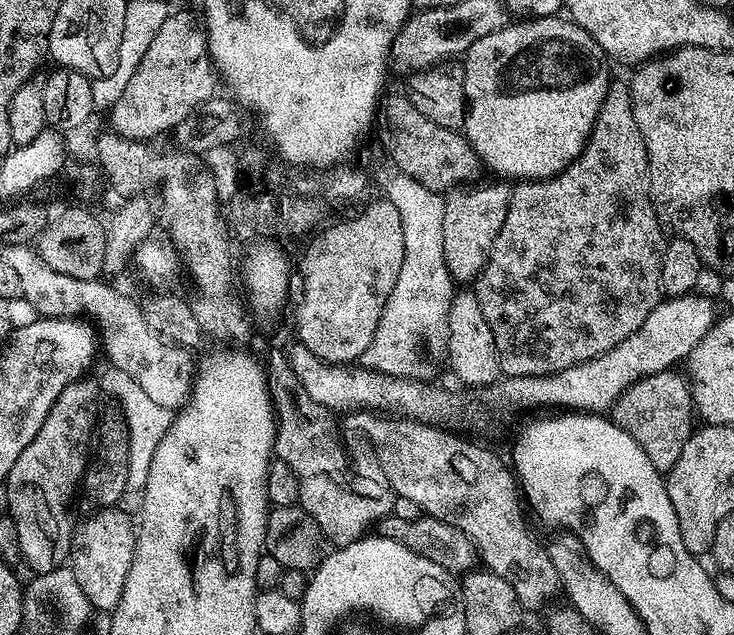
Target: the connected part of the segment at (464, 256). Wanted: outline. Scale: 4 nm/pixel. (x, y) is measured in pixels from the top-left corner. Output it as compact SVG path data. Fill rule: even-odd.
M480 184L477 188L460 186L447 193L442 214L442 250L446 254L446 266L453 281L475 281L484 270L494 238L506 222L512 188L504 184Z

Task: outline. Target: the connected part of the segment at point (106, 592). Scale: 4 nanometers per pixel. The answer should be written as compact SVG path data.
M100 510L82 524L77 523L72 533L70 567L82 594L92 603L97 613L111 613L122 598L126 586L126 574L130 574L132 559L136 553L137 529L134 520L120 510Z

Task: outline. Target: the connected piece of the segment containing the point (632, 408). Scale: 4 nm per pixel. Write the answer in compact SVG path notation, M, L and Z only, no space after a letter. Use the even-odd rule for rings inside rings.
M676 370L643 376L625 389L610 409L611 419L622 430L626 430L626 434L630 434L630 438L634 438L642 450L646 450L646 458L654 462L661 474L669 472L674 462L678 462L682 446L686 446L694 431L692 390L689 381L681 376Z

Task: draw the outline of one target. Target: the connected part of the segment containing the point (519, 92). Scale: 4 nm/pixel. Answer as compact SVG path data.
M557 14L524 18L518 23L521 24L509 22L494 30L494 34L478 38L464 53L464 96L468 99L468 115L464 118L462 132L481 161L494 171L513 176L516 182L547 180L573 164L588 143L588 135L608 93L610 60L596 39L571 18Z

